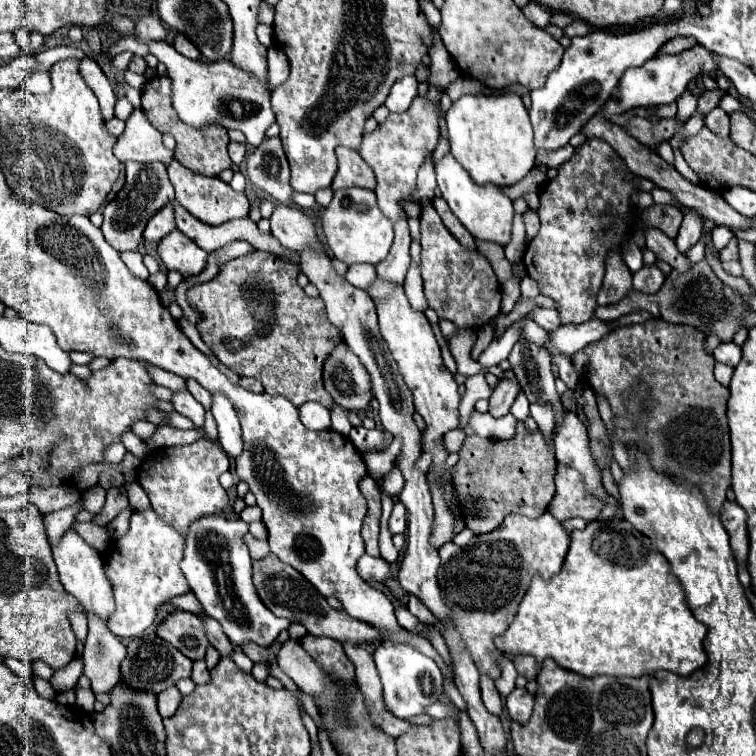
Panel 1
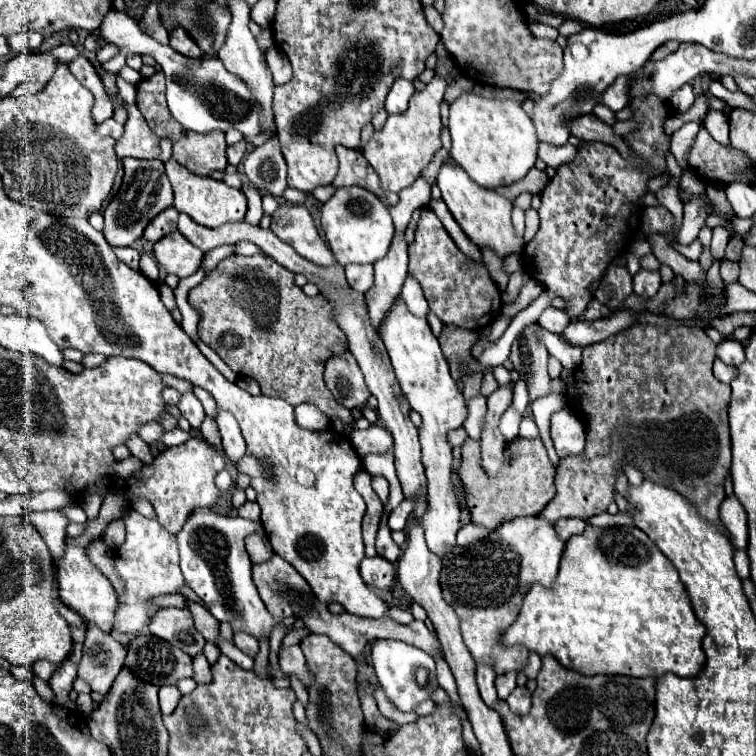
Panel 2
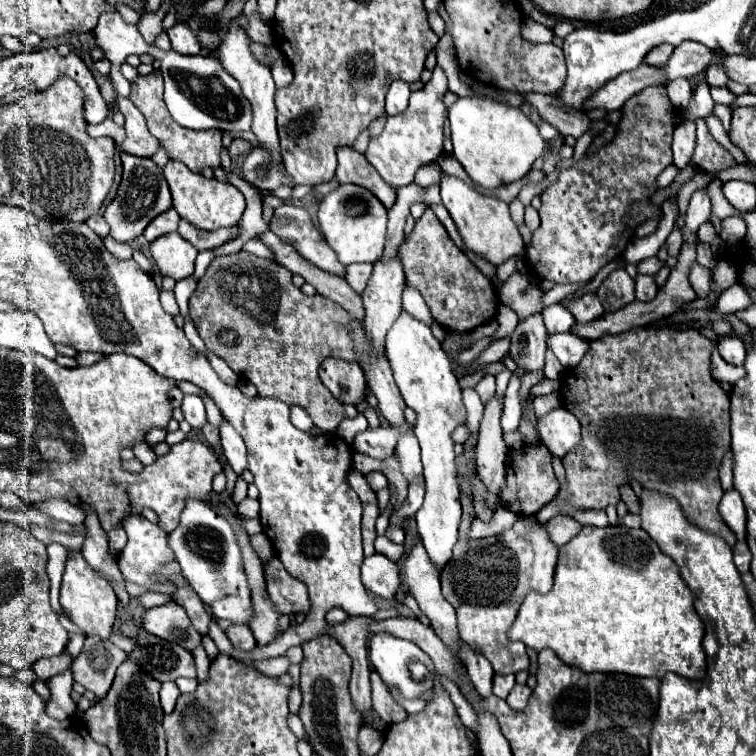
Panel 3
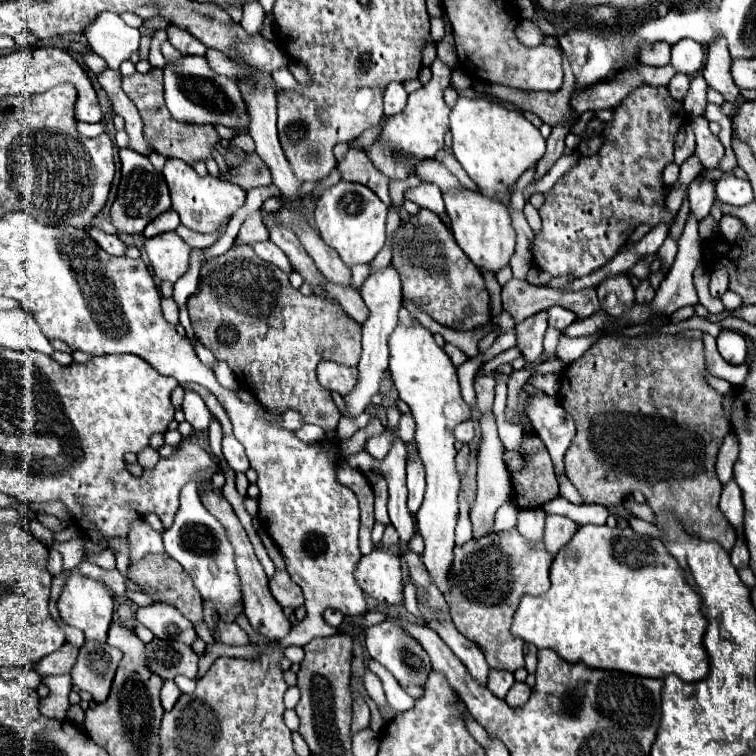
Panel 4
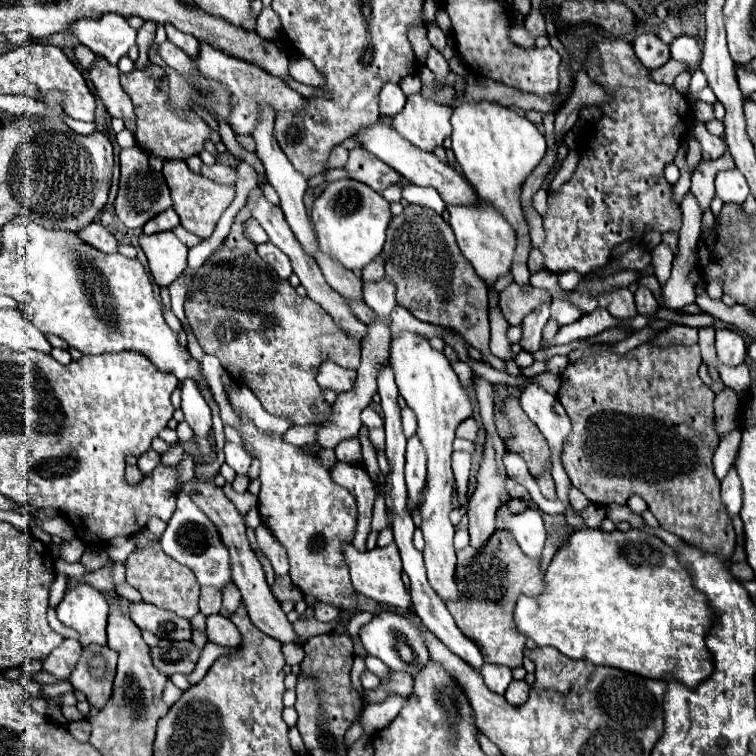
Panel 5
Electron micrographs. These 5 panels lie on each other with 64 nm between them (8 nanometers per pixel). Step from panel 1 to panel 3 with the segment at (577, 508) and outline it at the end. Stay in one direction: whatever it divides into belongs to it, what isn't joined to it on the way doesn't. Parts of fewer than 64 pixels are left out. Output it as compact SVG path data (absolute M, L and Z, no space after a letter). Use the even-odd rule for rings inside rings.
M640 326L616 336L604 336L604 340L594 340L574 368L574 378L570 378L568 372L562 384L562 402L566 402L566 408L576 414L582 424L582 444L562 458L566 484L560 484L560 492L536 514L536 520L546 524L550 518L562 514L564 504L572 504L580 510L606 510L608 504L620 502L618 486L628 482L628 478L636 478L644 488L676 498L694 524L722 536L734 546L736 536L718 514L718 504L724 494L718 468L730 450L730 396L710 374L712 350L712 340L702 336L696 328L674 330Z

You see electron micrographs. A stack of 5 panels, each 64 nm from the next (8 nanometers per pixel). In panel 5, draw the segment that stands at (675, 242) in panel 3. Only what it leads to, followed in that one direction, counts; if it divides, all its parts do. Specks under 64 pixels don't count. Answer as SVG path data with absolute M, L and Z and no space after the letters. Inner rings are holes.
M660 244L658 248L652 250L652 264L654 264L654 274L660 280L660 284L664 284L664 280L668 280L670 276L670 268L672 268L672 260L674 260L674 252L668 244Z

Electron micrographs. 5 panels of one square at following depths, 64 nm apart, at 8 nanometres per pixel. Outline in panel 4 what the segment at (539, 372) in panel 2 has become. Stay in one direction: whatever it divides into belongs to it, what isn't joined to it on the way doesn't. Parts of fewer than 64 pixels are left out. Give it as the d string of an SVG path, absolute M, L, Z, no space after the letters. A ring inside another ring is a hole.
M546 311L536 316L526 318L516 326L516 348L520 348L522 358L528 364L538 364L542 356L542 340L548 328L548 315Z

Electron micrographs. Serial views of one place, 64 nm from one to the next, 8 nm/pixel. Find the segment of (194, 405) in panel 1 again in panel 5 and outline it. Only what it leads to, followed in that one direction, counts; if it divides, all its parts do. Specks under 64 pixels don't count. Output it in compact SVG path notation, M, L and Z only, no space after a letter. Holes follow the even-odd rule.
M184 380L182 384L182 412L184 420L194 430L200 448L212 448L212 440L208 444L208 434L212 432L212 412L202 398L194 380Z

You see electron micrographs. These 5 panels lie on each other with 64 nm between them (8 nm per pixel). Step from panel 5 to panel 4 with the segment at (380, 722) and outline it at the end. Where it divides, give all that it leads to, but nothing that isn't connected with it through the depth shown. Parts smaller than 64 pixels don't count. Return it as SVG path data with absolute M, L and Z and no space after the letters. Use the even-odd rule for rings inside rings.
M370 660L368 668L370 668L374 674L378 674L378 678L380 678L382 684L384 684L386 700L388 700L388 706L390 706L390 710L380 710L380 714L382 714L384 718L388 718L392 712L404 712L404 710L414 708L414 702L416 702L416 700L414 700L412 696L408 696L408 694L392 680L392 676L390 676L380 664L376 664L374 660Z

